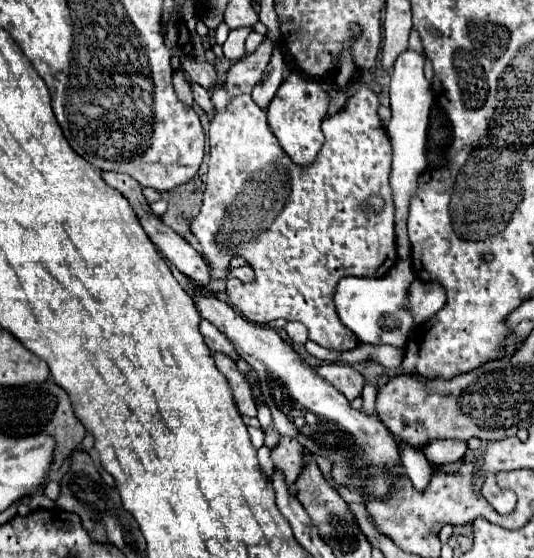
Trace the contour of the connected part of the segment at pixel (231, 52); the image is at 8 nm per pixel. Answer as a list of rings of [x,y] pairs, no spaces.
[[[248,27],[231,30],[227,40],[225,40],[225,44],[223,44],[223,54],[225,54],[225,58],[229,58],[229,60],[233,60],[233,62],[237,62],[239,58],[243,58],[246,54],[244,40],[247,36]]]

